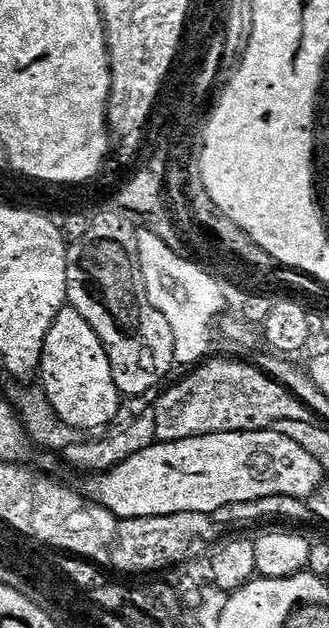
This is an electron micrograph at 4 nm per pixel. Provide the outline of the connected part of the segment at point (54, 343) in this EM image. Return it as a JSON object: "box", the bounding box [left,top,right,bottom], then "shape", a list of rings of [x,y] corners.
{"box":[40,306,124,432],"shape":[[[69,306],[52,324],[46,339],[46,353],[42,355],[40,386],[52,402],[56,414],[68,427],[90,432],[93,428],[106,428],[118,416],[124,397],[112,376],[112,366],[106,348],[96,330],[84,322],[76,309]]]}

